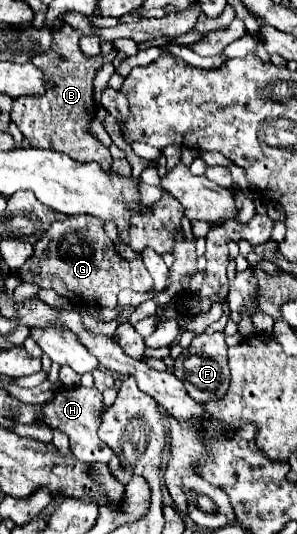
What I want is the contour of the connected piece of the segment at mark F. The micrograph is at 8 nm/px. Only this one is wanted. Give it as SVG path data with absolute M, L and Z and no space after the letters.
M216 332L212 336L200 334L194 336L192 344L182 350L182 354L174 360L174 374L178 380L184 382L188 394L204 404L210 400L220 400L230 384L230 370L228 370L228 346L224 342L224 334Z

